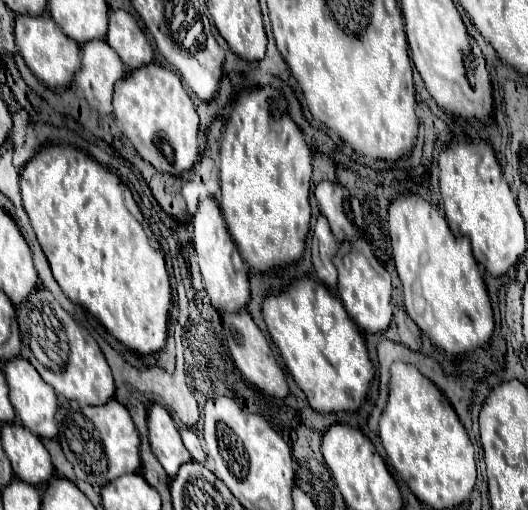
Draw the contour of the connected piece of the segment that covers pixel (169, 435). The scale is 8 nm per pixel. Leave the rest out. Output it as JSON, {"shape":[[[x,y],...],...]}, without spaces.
{"shape":[[[152,405],[148,411],[148,431],[150,431],[150,445],[154,455],[158,457],[164,471],[174,477],[180,465],[192,461],[188,449],[184,447],[178,427],[170,413],[162,405]]]}

